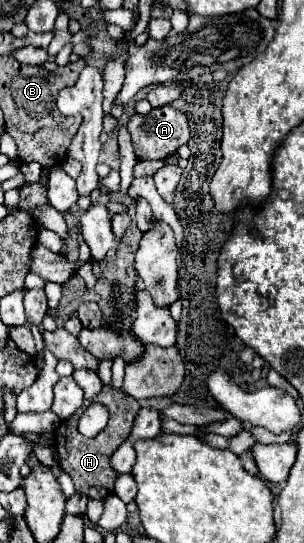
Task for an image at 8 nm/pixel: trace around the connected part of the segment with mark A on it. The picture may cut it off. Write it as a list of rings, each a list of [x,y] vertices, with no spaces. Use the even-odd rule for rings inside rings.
[[[172,106],[152,108],[146,116],[132,116],[128,132],[138,160],[164,160],[190,138],[186,114]]]

